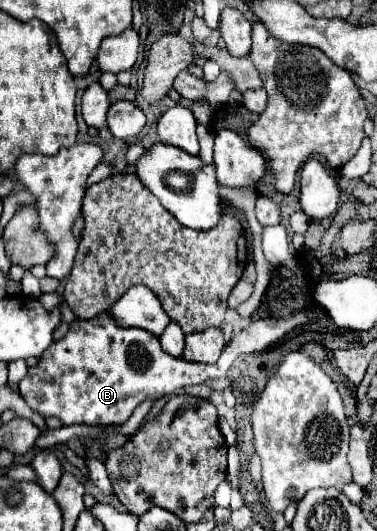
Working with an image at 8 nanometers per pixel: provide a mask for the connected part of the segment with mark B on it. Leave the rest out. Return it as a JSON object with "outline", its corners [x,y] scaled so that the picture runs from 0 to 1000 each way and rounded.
{"outline":[[[271,588],[271,591],[260,591],[255,599],[239,599],[239,603],[207,603],[207,599],[202,599],[202,603],[186,610],[180,629],[175,629],[159,644],[143,644],[143,648],[106,670],[106,682],[74,697],[69,712],[53,719],[53,746],[58,746],[64,757],[69,757],[90,776],[101,776],[111,787],[143,783],[143,787],[154,787],[170,802],[186,802],[186,798],[239,798],[239,802],[292,802],[292,798],[302,798],[302,802],[313,802],[313,798],[329,798],[329,795],[345,787],[345,780],[355,776],[355,768],[361,768],[366,761],[377,761],[382,753],[419,753],[419,750],[435,750],[435,746],[462,742],[467,734],[477,734],[477,731],[488,731],[488,727],[536,723],[546,719],[552,712],[578,712],[578,708],[589,708],[589,704],[594,704],[594,701],[584,697],[578,685],[552,689],[552,685],[499,682],[499,678],[488,678],[488,674],[483,674],[483,678],[462,678],[462,670],[451,670],[451,667],[443,667],[424,655],[419,633],[408,633],[403,625],[377,621],[377,618],[324,618],[324,614],[308,610],[308,603],[297,599],[292,588]]]}

